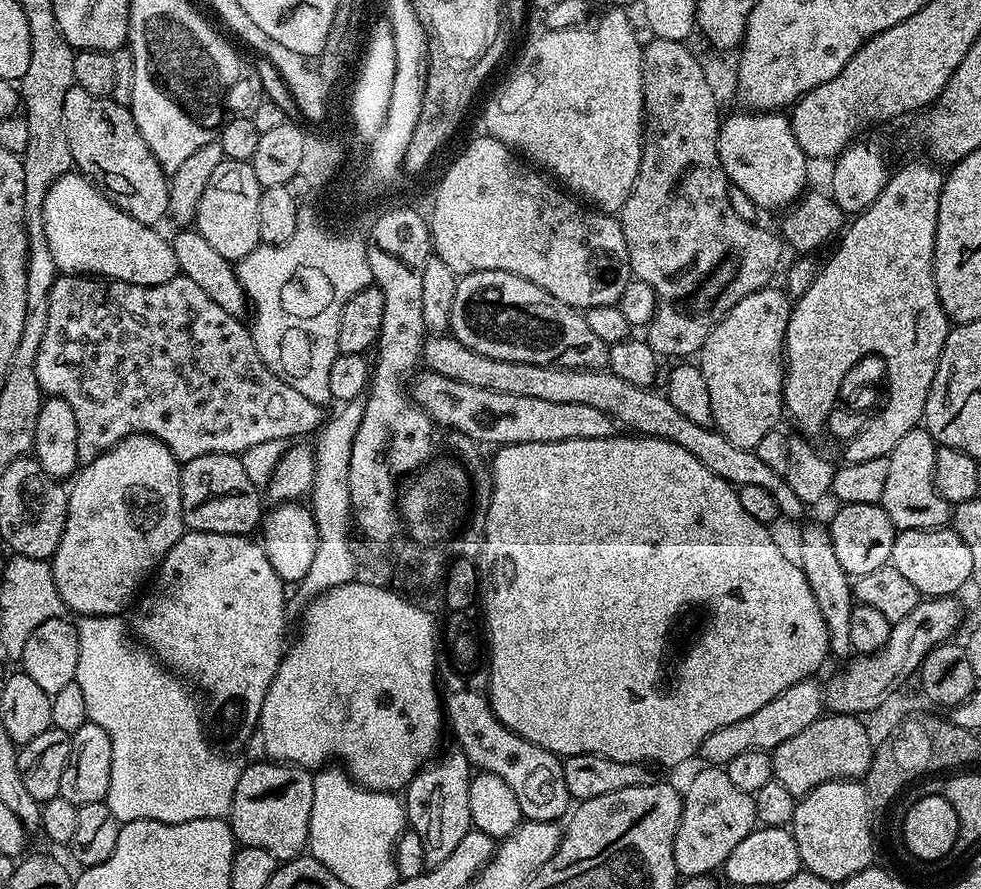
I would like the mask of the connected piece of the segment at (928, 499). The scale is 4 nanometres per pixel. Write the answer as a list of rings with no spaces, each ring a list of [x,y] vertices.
[[[918,426],[894,446],[888,455],[886,490],[882,490],[880,507],[886,510],[890,522],[897,530],[943,528],[950,520],[950,506],[934,486],[934,454],[938,445],[928,429]]]

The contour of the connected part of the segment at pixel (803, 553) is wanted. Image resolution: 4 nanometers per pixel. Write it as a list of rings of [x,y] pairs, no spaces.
[[[823,523],[808,524],[801,530],[798,563],[806,574],[806,582],[810,582],[810,590],[814,590],[814,602],[818,602],[818,610],[822,610],[822,618],[828,631],[829,653],[833,657],[851,657],[853,650],[850,646],[850,610],[854,603],[853,581],[848,572],[842,570],[842,562],[838,562],[838,554],[834,554],[834,542]]]

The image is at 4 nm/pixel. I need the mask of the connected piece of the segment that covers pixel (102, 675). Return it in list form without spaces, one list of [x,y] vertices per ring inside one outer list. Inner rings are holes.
[[[119,615],[98,616],[95,618],[80,618],[75,621],[76,633],[78,634],[78,670],[74,681],[78,686],[82,686],[82,694],[86,697],[86,710],[91,723],[102,726],[106,734],[110,734],[110,790],[106,803],[118,818],[121,824],[129,824],[135,820],[157,820],[163,824],[177,824],[178,822],[194,822],[198,818],[224,818],[231,813],[234,802],[234,790],[238,786],[239,774],[236,768],[241,761],[236,758],[227,760],[224,756],[219,756],[214,749],[208,745],[208,740],[204,737],[204,724],[200,721],[202,708],[196,705],[196,700],[188,696],[189,685],[177,673],[167,669],[143,644],[137,642],[130,635],[129,629],[120,621]]]

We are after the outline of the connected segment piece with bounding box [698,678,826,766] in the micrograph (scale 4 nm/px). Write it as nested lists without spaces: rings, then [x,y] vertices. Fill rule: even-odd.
[[[809,678],[790,686],[778,698],[766,702],[762,710],[754,710],[746,718],[738,718],[738,722],[730,722],[730,726],[722,726],[714,730],[702,742],[698,756],[708,766],[727,766],[730,758],[738,758],[738,754],[746,754],[746,750],[762,750],[771,753],[772,749],[782,746],[786,738],[794,738],[794,734],[802,734],[806,726],[819,720],[825,711],[823,687],[815,679]]]

